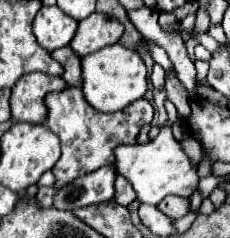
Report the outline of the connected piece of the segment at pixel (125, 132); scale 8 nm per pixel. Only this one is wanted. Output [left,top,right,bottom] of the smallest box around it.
[36,87,154,207]

